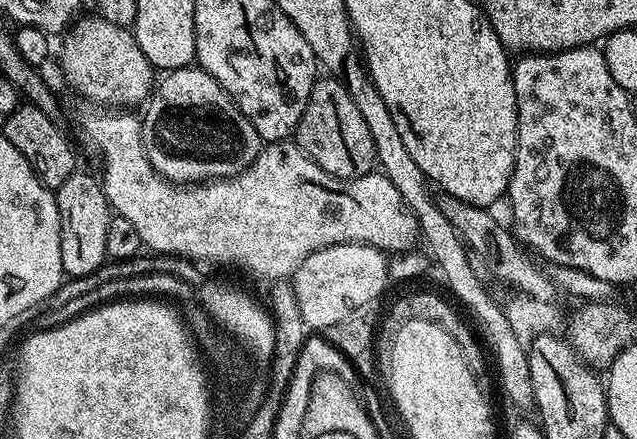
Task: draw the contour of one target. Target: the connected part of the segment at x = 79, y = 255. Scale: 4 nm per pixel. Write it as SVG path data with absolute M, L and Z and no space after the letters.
M77 170L55 192L59 216L63 220L61 230L61 262L68 277L88 276L103 267L108 259L106 235L113 217L113 209L107 202L103 185L98 179Z

